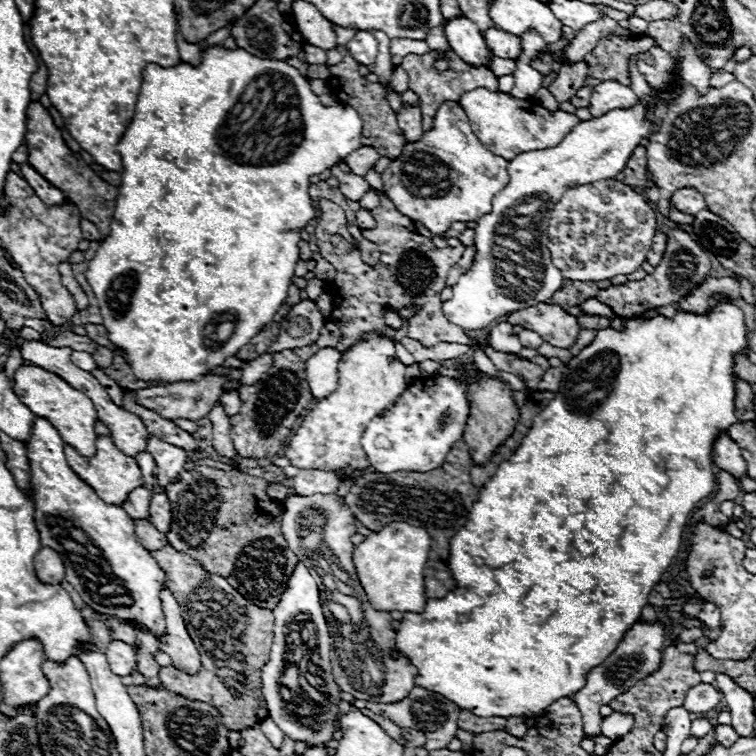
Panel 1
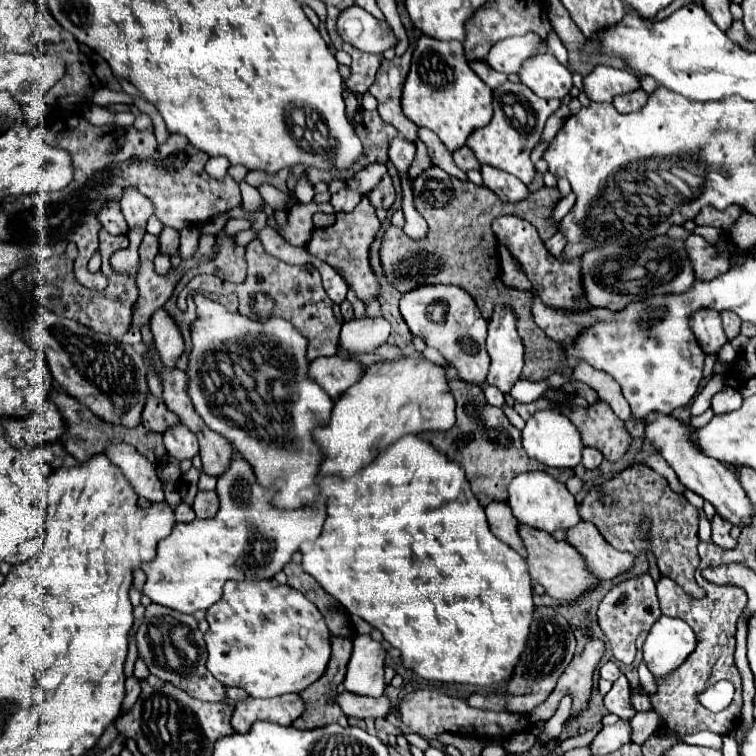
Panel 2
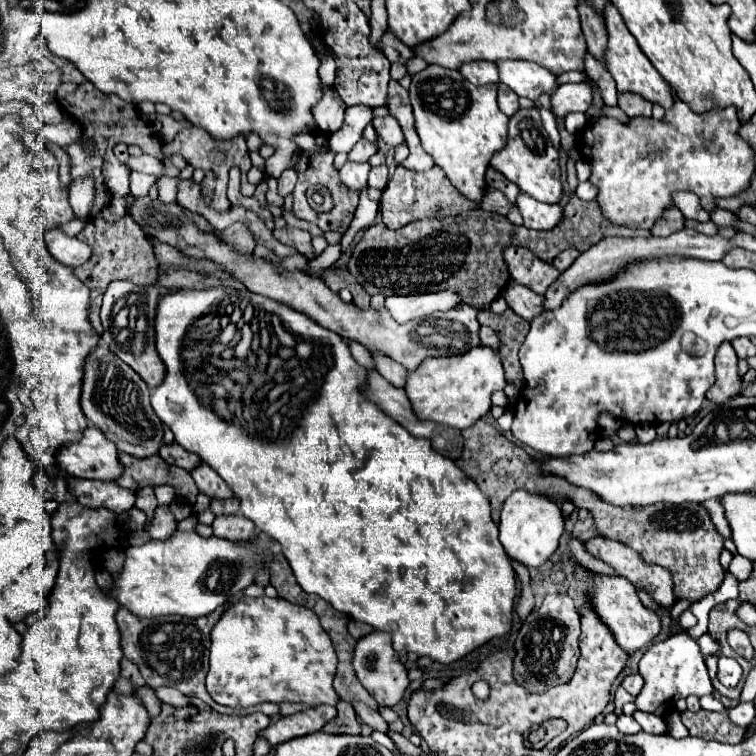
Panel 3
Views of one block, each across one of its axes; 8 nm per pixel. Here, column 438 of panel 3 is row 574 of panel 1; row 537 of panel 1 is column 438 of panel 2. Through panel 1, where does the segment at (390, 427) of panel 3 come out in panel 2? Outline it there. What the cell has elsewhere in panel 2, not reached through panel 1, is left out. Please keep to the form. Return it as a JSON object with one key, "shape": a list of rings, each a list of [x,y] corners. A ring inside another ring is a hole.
{"shape":[[[410,434],[388,446],[382,454],[378,454],[378,458],[372,464],[362,468],[352,478],[348,480],[322,478],[318,482],[318,494],[328,496],[326,510],[328,518],[324,522],[324,530],[318,536],[318,540],[304,542],[304,548],[300,548],[300,552],[302,552],[302,568],[308,574],[312,574],[328,594],[332,594],[350,614],[360,616],[362,620],[378,628],[384,640],[388,640],[394,648],[402,652],[402,664],[424,680],[438,680],[448,684],[472,684],[480,688],[500,686],[510,680],[510,674],[514,672],[514,666],[520,660],[522,650],[526,648],[526,640],[530,636],[530,622],[534,618],[532,582],[528,576],[526,560],[520,554],[516,554],[514,548],[510,548],[490,532],[484,508],[472,494],[464,470],[458,464],[438,454],[426,440],[420,440],[418,436]]]}

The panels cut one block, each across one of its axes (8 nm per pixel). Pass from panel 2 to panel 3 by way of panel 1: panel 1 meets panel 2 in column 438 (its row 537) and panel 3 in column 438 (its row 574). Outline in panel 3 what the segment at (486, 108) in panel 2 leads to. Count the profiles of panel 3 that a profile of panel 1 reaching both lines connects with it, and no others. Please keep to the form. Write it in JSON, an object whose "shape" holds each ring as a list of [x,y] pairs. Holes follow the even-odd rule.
{"shape":[[[428,66],[426,70],[412,76],[410,84],[410,102],[414,108],[416,118],[416,132],[420,136],[420,142],[424,150],[434,158],[434,162],[444,170],[448,180],[454,188],[466,198],[472,198],[472,202],[482,202],[482,194],[486,192],[486,170],[490,166],[490,158],[506,146],[508,140],[508,116],[502,114],[498,108],[498,86],[486,84],[486,86],[474,86],[468,80],[462,78],[458,70],[448,70],[442,66]]]}

